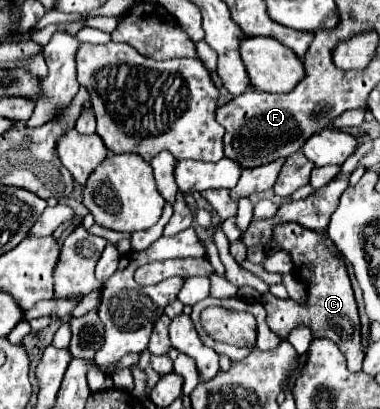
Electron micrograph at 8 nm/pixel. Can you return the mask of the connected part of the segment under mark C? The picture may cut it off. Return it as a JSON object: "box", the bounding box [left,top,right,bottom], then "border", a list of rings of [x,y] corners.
{"box":[262,222,364,372],"border":[[[286,222],[278,228],[274,228],[274,240],[282,244],[282,248],[290,254],[294,264],[294,278],[298,278],[306,288],[306,302],[296,302],[292,298],[276,298],[272,294],[262,296],[262,304],[268,312],[268,326],[282,338],[288,338],[288,334],[298,326],[306,324],[312,330],[314,338],[328,338],[338,344],[338,348],[344,352],[348,360],[348,368],[352,372],[358,372],[362,368],[364,358],[364,346],[360,336],[360,318],[358,308],[354,300],[354,292],[350,286],[350,278],[346,272],[346,264],[342,258],[338,258],[336,246],[326,238],[324,232],[314,232],[304,226],[298,226],[294,222]]]}

